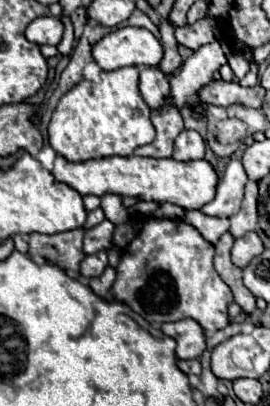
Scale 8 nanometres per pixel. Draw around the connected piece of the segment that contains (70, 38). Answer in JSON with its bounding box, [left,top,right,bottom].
[58,18,74,56]

